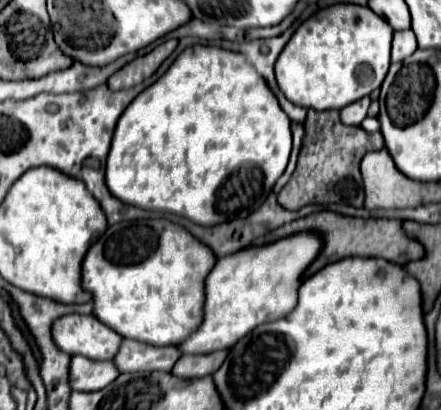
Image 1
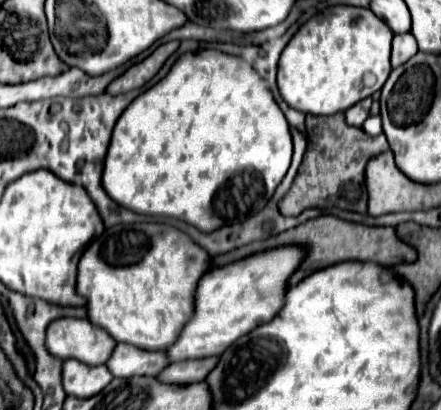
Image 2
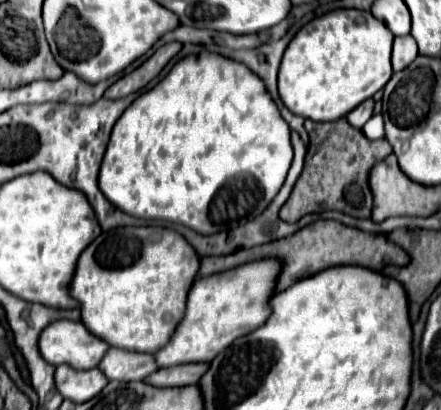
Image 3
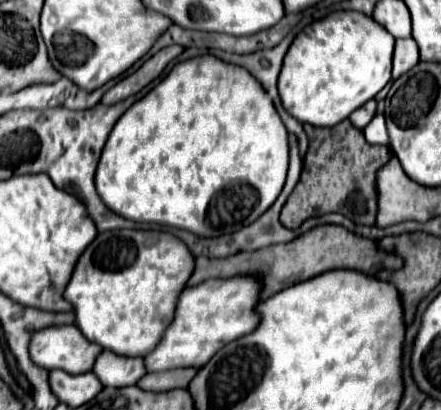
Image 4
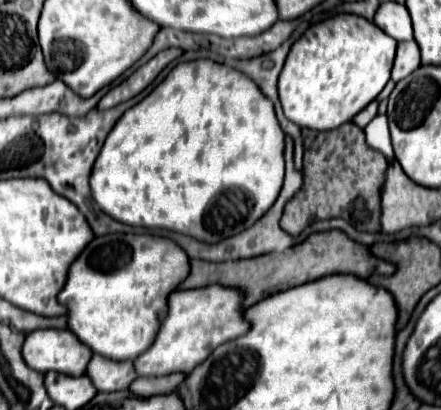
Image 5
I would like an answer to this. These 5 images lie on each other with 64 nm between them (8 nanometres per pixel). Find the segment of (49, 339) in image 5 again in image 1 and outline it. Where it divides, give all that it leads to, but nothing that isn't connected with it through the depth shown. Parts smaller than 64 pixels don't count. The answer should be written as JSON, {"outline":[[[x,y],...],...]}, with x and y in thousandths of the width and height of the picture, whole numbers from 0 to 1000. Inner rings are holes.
{"outline":[[[209,766],[132,776],[118,795],[118,829],[132,854],[159,868],[181,863],[204,878],[254,878],[277,834],[263,810],[245,810]]]}

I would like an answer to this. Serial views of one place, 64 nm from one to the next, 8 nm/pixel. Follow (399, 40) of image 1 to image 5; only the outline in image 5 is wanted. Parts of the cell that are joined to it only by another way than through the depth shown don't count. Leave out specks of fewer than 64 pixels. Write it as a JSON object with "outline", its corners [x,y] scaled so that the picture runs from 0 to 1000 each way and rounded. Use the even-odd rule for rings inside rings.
{"outline":[[[939,98],[925,102],[925,107],[902,107],[898,146],[893,146],[893,166],[889,166],[889,195],[907,200],[925,180],[934,180],[948,161],[952,161],[952,117],[948,117],[948,107]]]}

